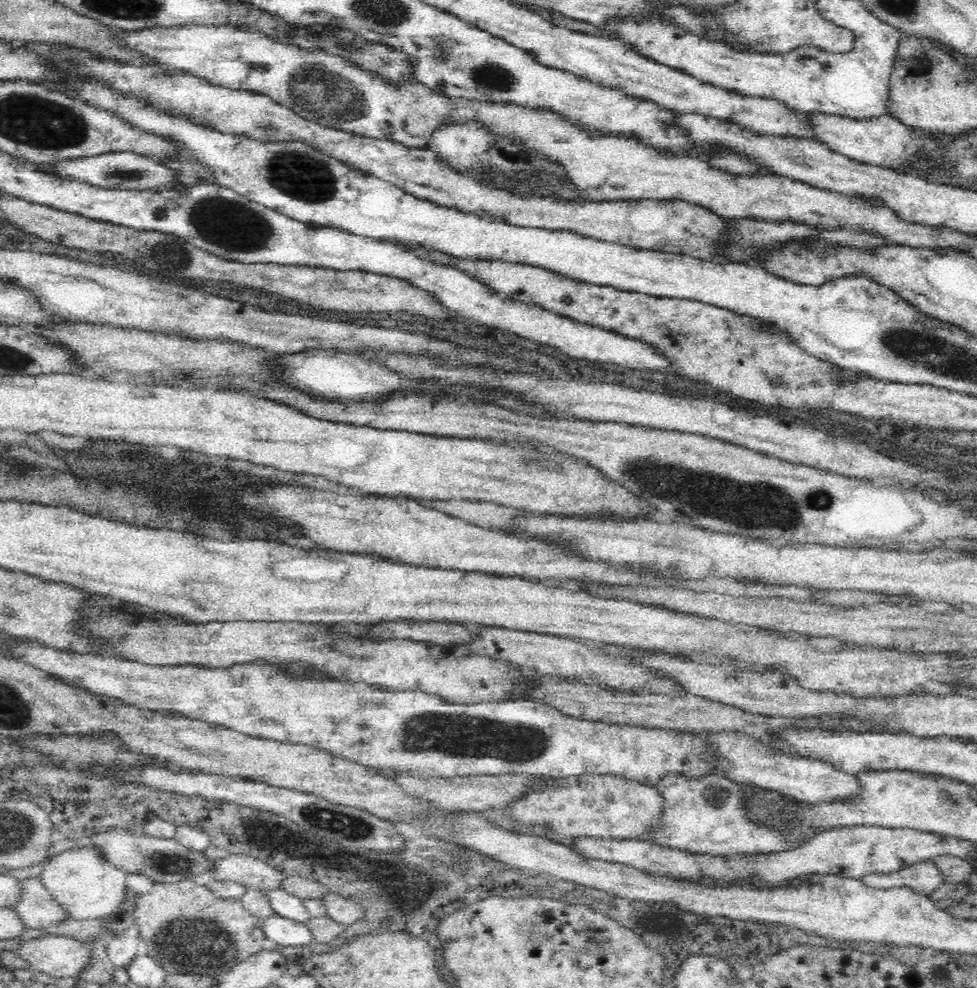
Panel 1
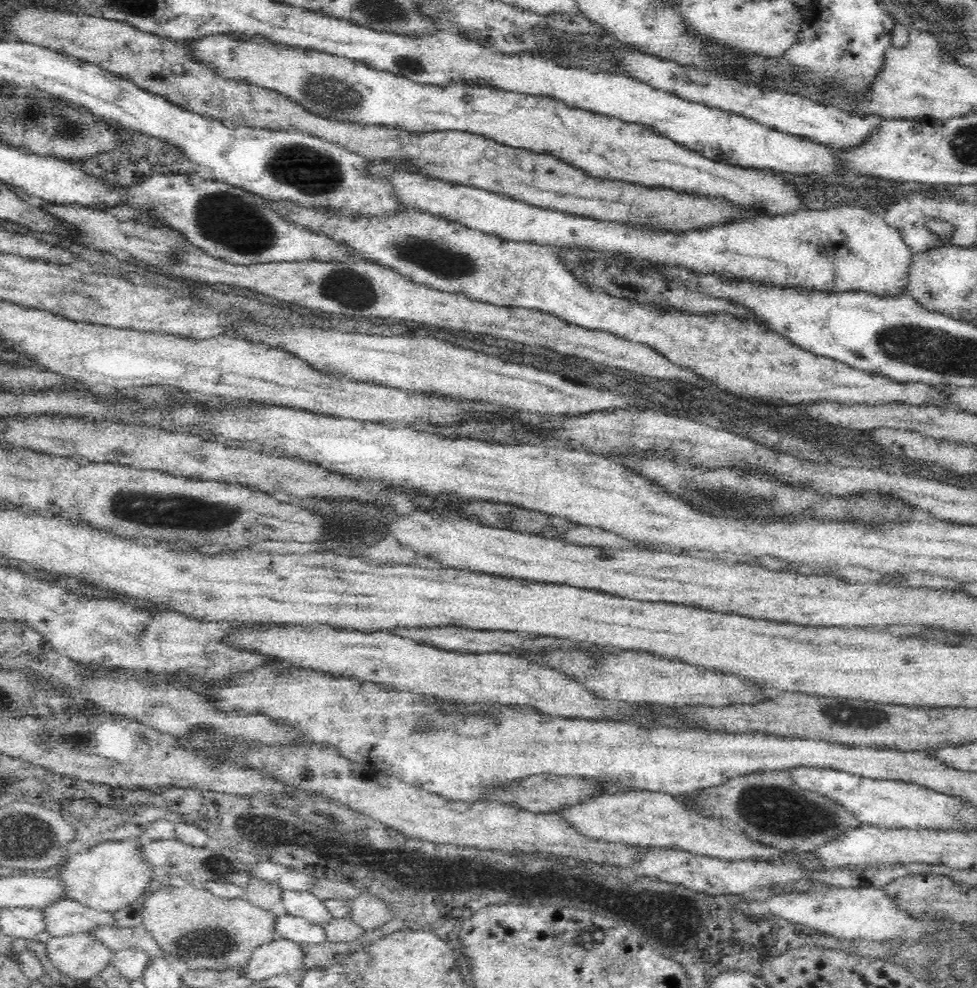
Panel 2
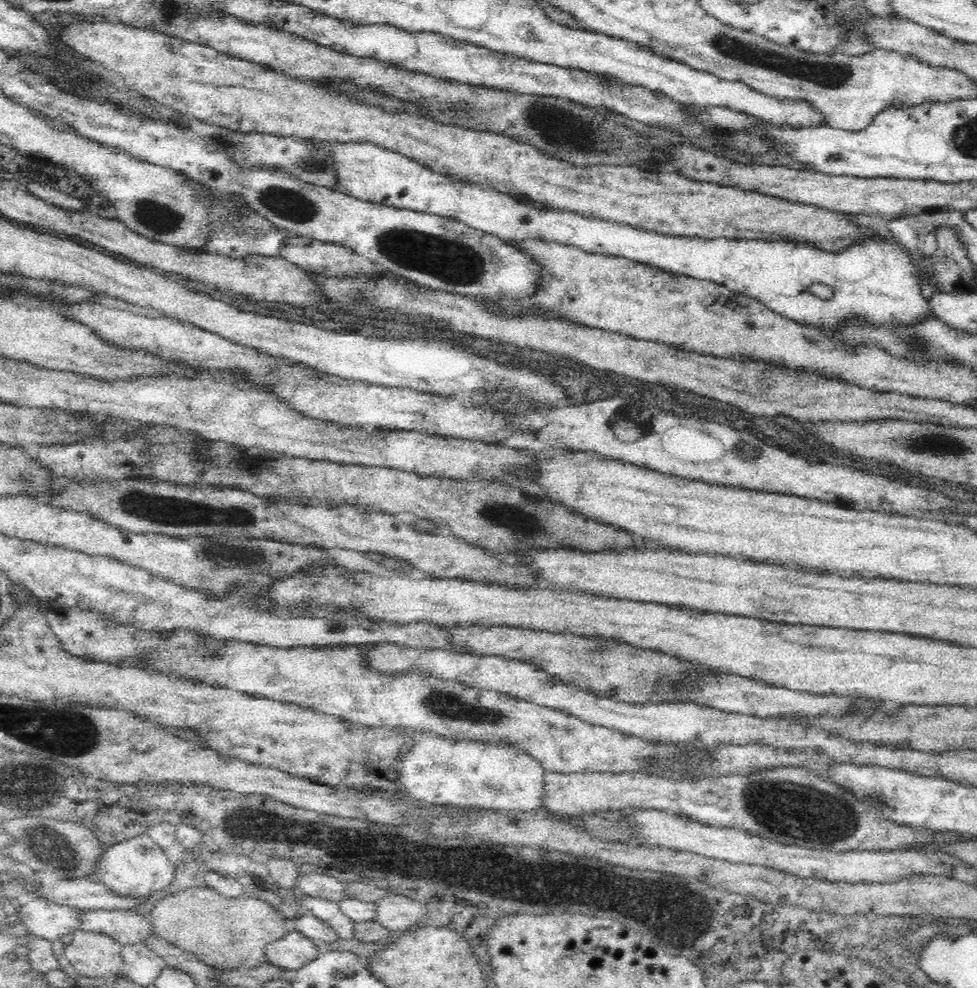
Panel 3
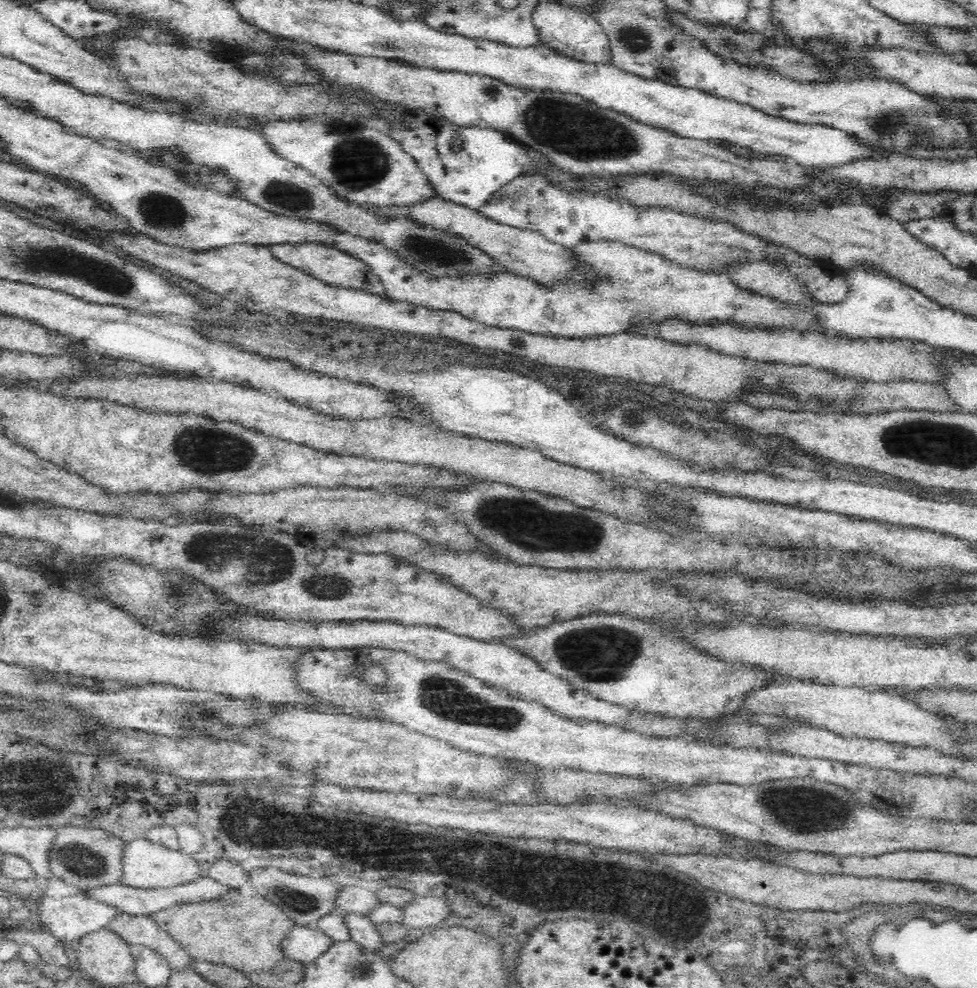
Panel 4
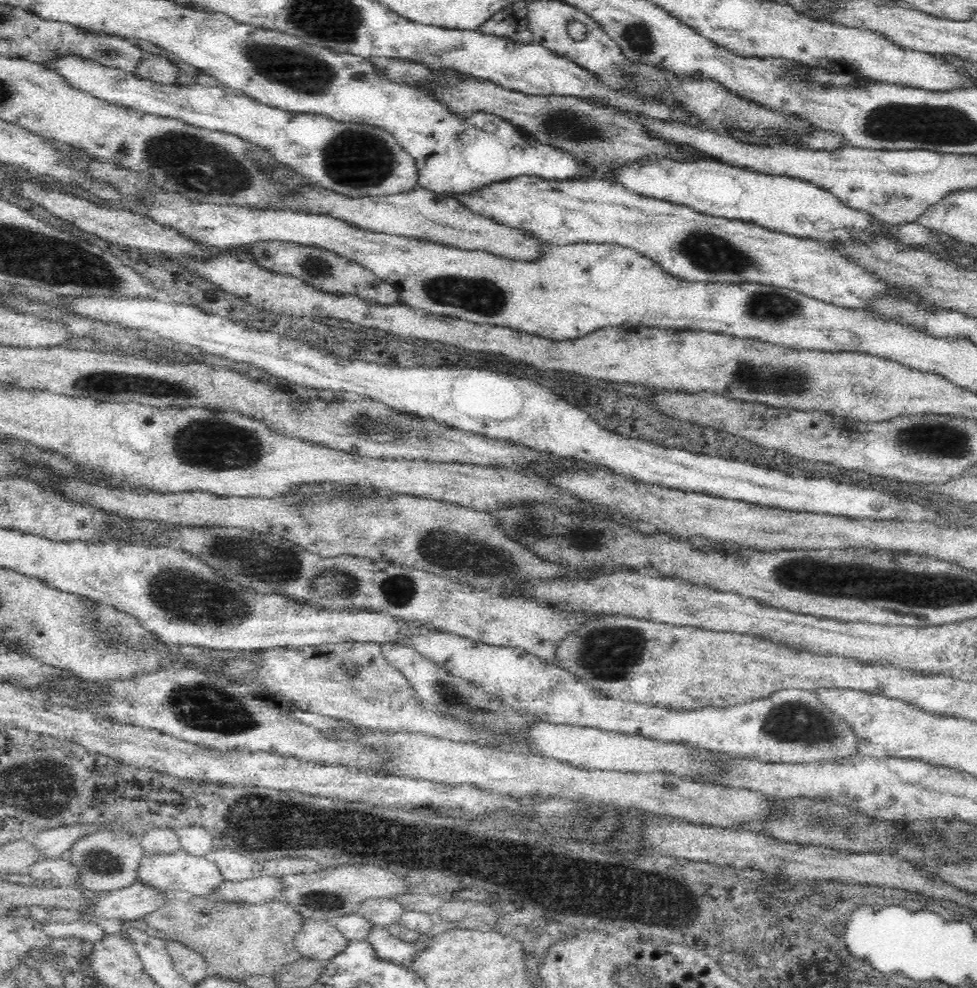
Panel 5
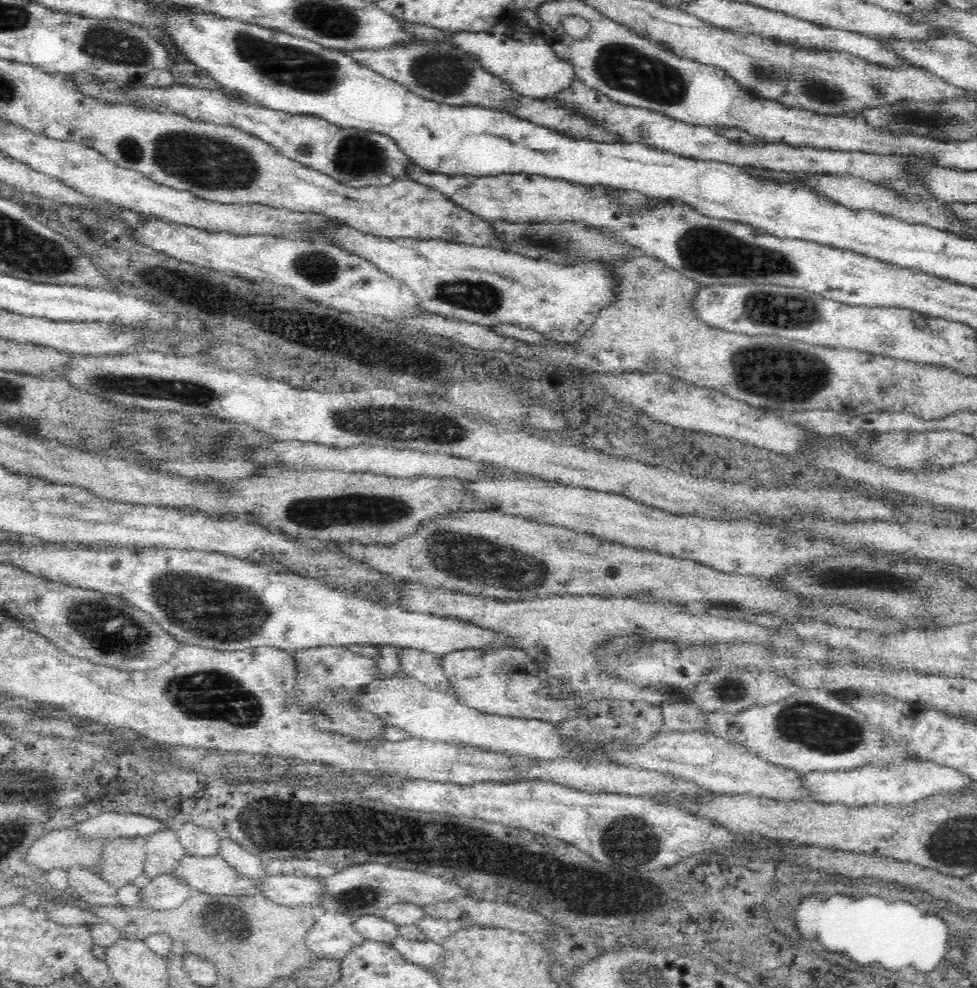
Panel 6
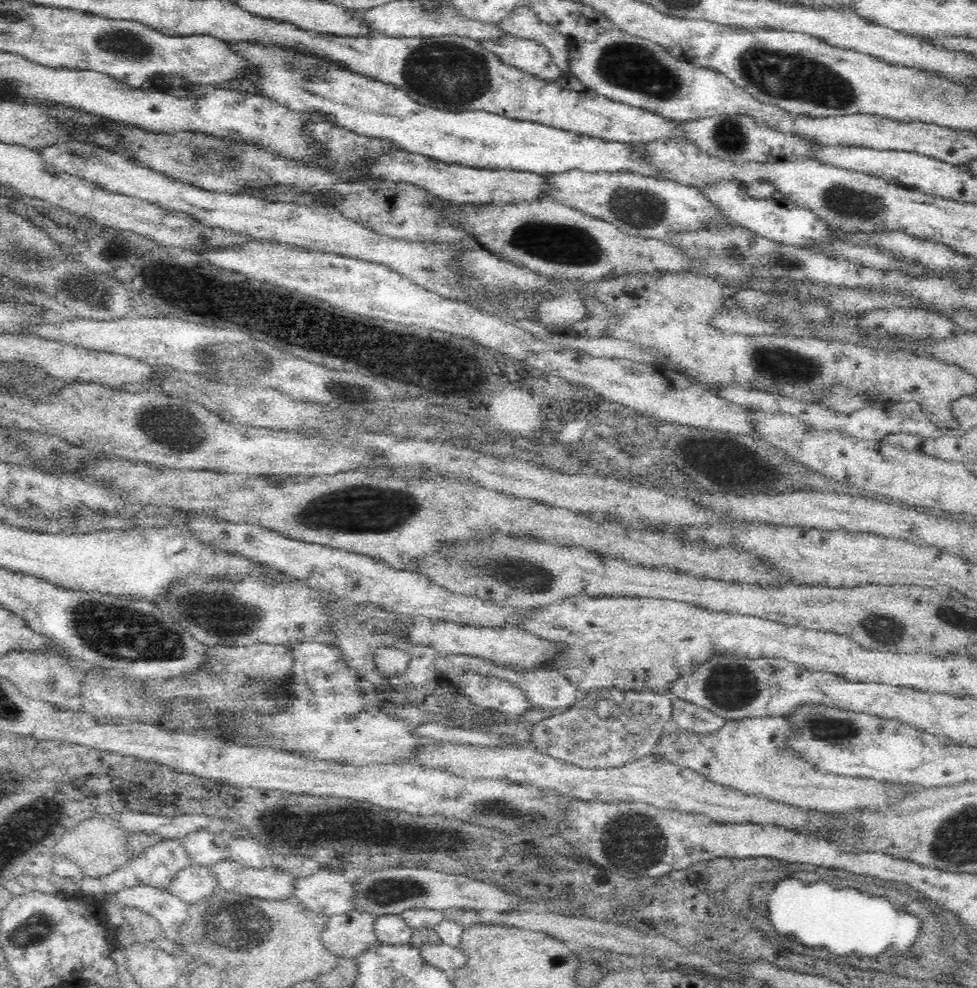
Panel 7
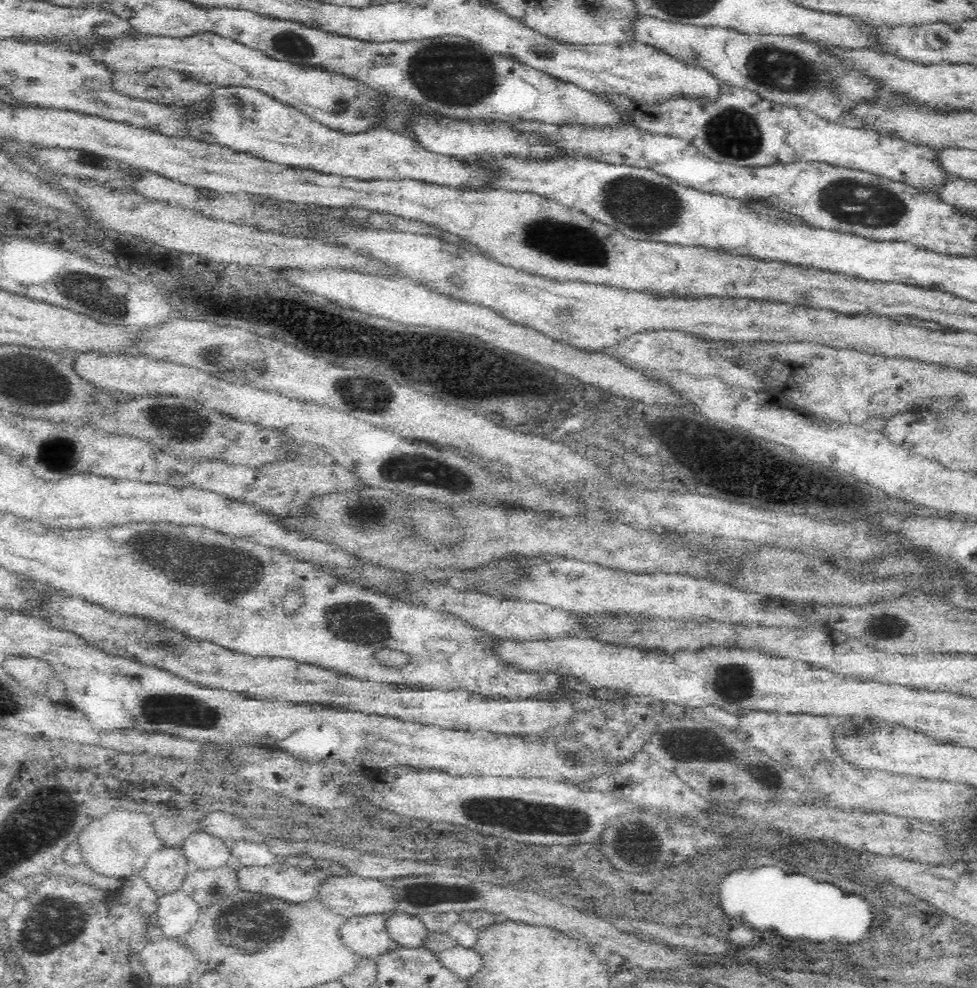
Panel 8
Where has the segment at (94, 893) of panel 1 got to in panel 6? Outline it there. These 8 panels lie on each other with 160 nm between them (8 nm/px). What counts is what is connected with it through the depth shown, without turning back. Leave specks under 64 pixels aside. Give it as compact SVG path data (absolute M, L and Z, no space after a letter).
M216 854L200 858L186 855L174 872L178 877L184 877L194 888L208 892L208 894L240 894L240 896L254 896L264 894L266 876L248 878L242 876L230 863Z

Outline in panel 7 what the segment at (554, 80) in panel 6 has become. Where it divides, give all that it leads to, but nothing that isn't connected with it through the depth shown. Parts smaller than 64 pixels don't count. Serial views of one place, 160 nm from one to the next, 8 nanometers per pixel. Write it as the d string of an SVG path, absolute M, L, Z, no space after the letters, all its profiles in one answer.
M503 33L502 38L484 42L482 45L495 54L509 66L516 66L538 76L543 80L558 80L563 75L552 60L549 51L534 40L522 39L512 34Z

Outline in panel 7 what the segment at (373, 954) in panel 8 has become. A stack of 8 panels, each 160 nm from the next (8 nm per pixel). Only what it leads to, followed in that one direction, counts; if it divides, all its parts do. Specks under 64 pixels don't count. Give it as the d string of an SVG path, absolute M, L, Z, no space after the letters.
M360 910L332 915L326 932L322 932L326 938L322 944L341 957L356 958L380 943L374 931L376 920L378 915Z

